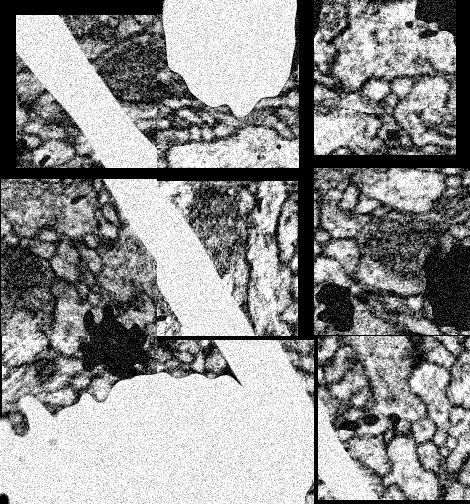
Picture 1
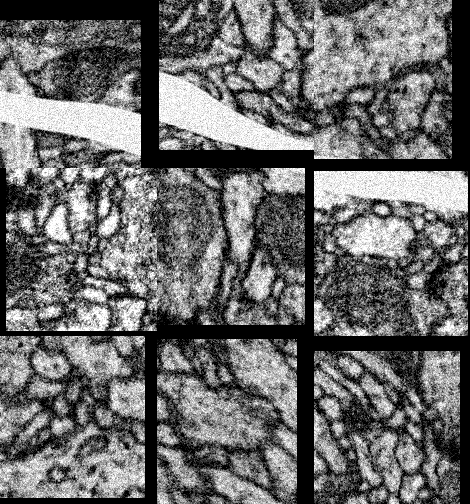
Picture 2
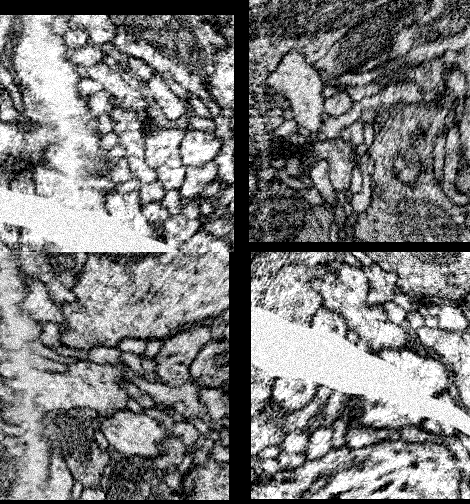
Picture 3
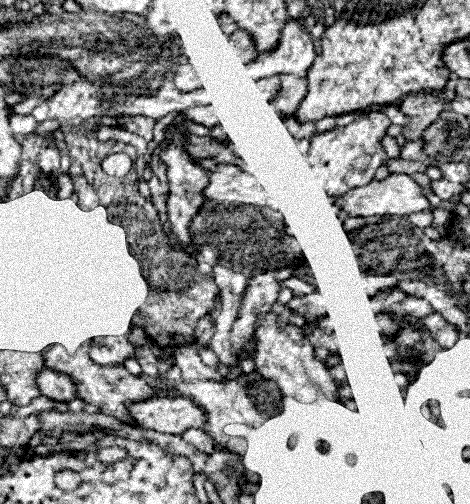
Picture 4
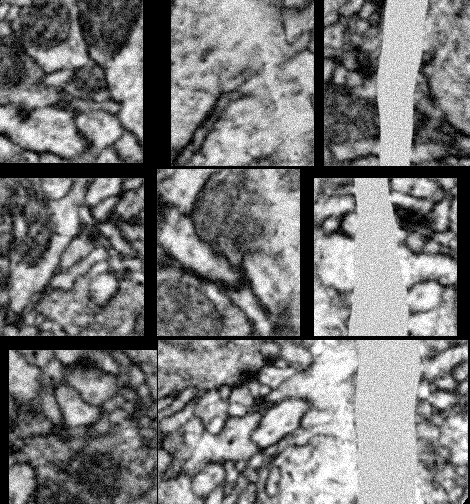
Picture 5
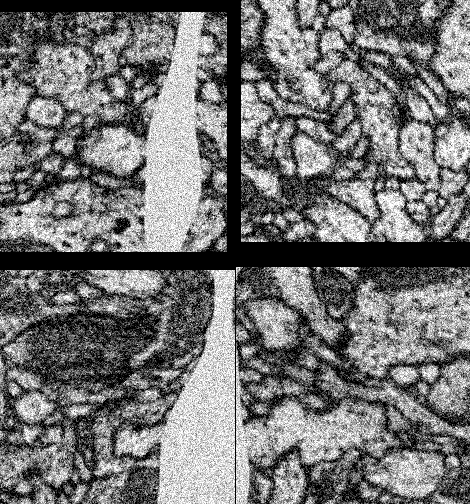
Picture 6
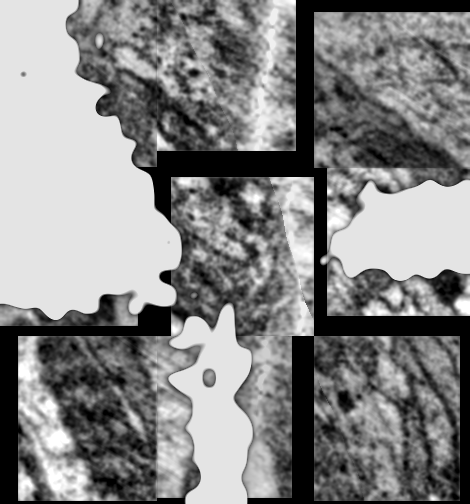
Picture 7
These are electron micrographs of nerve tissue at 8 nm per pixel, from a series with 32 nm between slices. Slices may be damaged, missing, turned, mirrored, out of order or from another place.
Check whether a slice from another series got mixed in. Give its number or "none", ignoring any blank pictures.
7

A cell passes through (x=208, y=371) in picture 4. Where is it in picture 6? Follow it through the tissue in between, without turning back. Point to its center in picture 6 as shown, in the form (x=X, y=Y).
(x=212, y=93)

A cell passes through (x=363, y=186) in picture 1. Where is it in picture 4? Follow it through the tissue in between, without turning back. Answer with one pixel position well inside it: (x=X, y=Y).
(x=397, y=194)

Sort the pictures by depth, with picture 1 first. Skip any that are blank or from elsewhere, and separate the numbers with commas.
1, 6, 3, 2, 5, 4

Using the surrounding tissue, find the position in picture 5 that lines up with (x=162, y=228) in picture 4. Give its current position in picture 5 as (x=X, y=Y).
(x=190, y=276)

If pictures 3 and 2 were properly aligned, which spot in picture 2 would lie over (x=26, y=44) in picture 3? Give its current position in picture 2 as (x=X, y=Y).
(x=232, y=299)

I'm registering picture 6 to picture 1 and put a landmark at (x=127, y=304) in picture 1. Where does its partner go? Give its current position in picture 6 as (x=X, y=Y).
(x=102, y=28)

